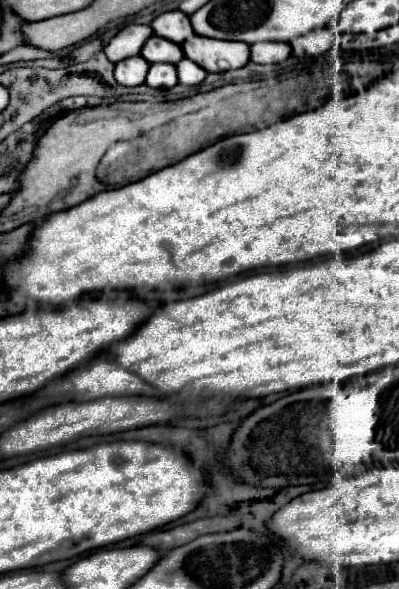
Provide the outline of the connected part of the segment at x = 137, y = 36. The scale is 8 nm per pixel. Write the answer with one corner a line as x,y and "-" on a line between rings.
126,25
122,31
118,31
112,41
104,47
104,53
108,61
118,63
122,59
134,57
140,53
146,39
152,35
150,25

